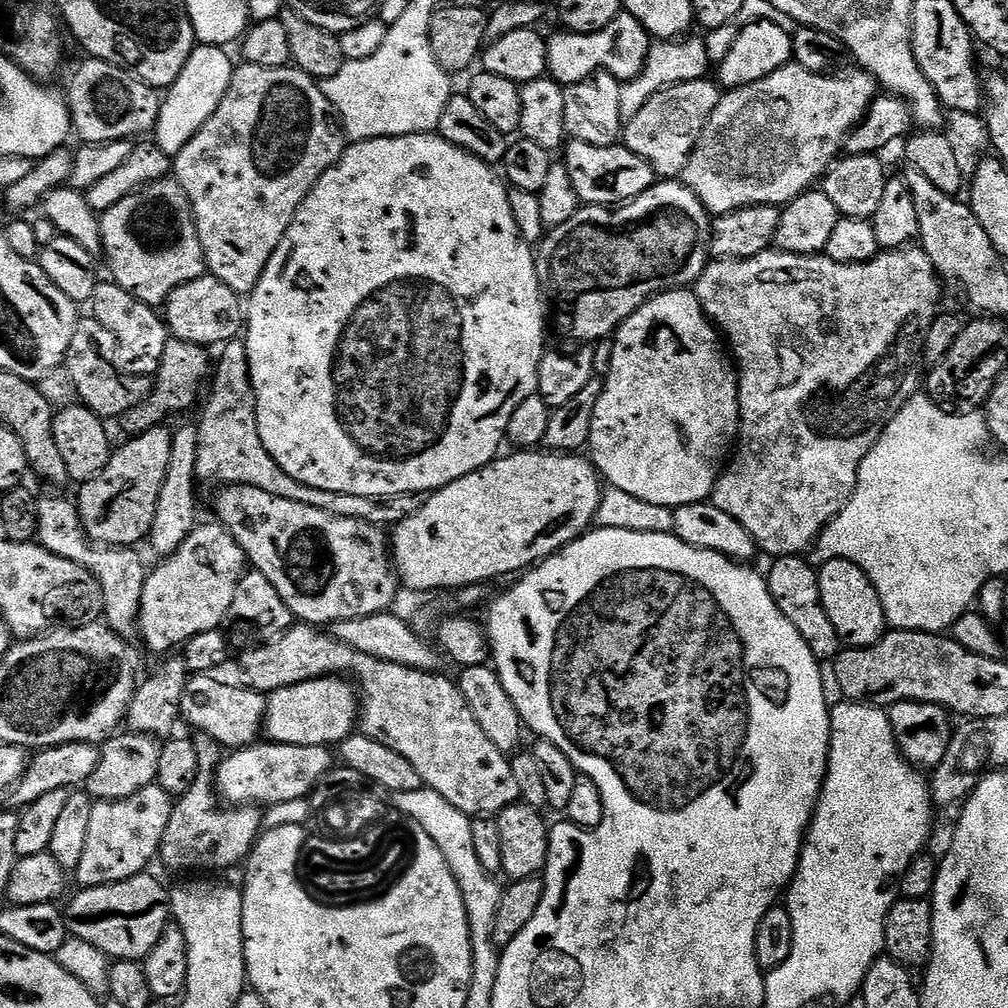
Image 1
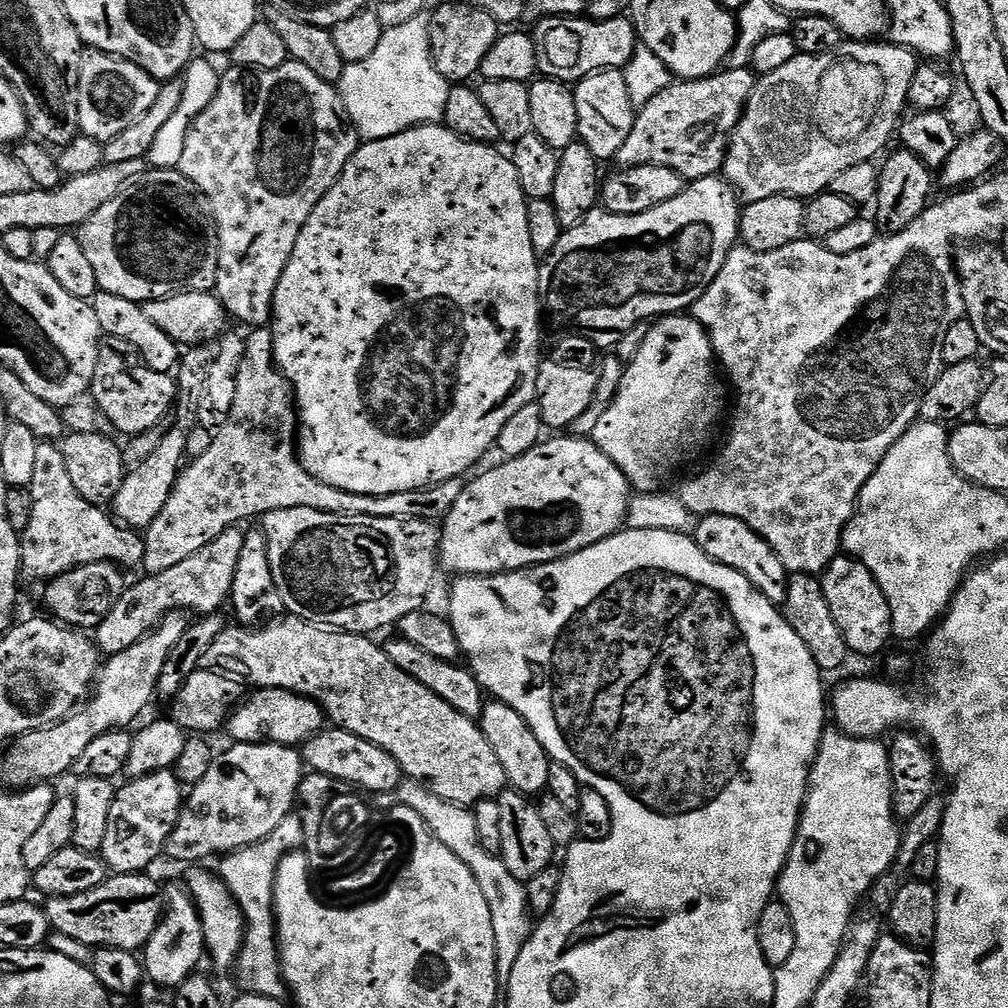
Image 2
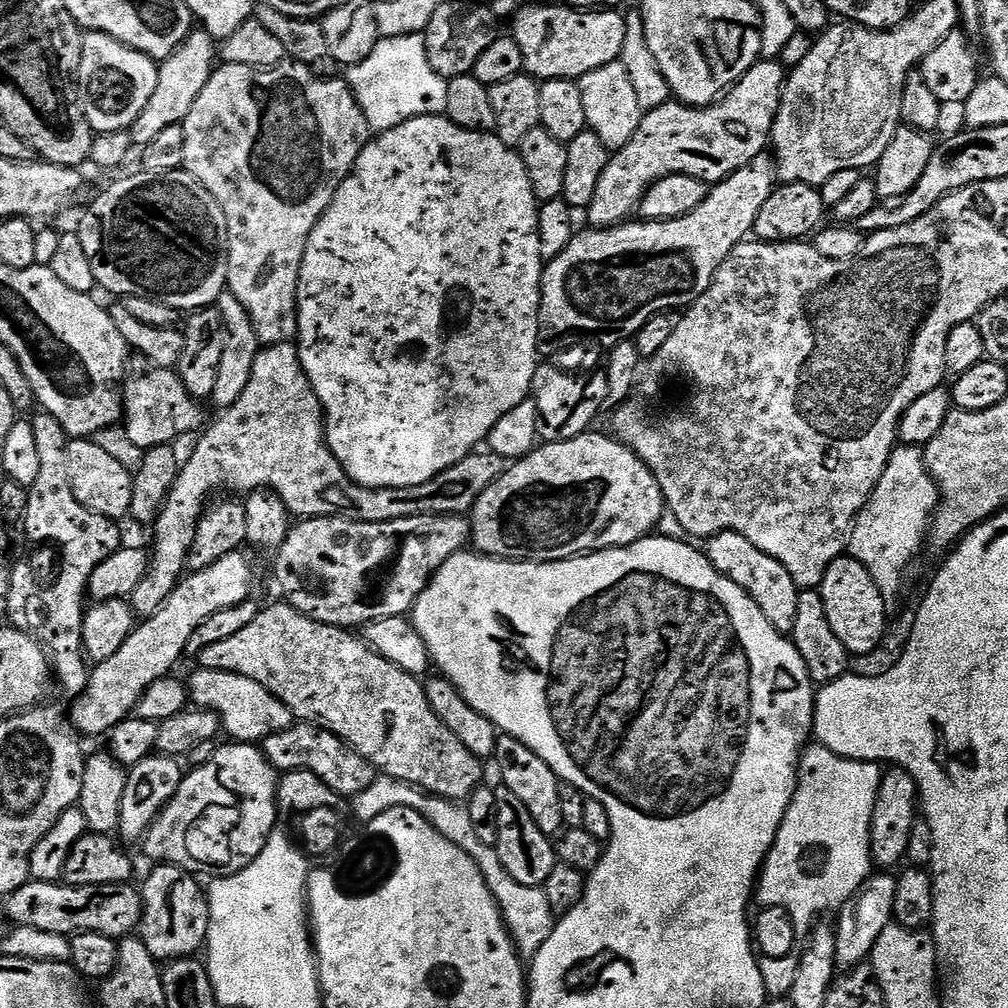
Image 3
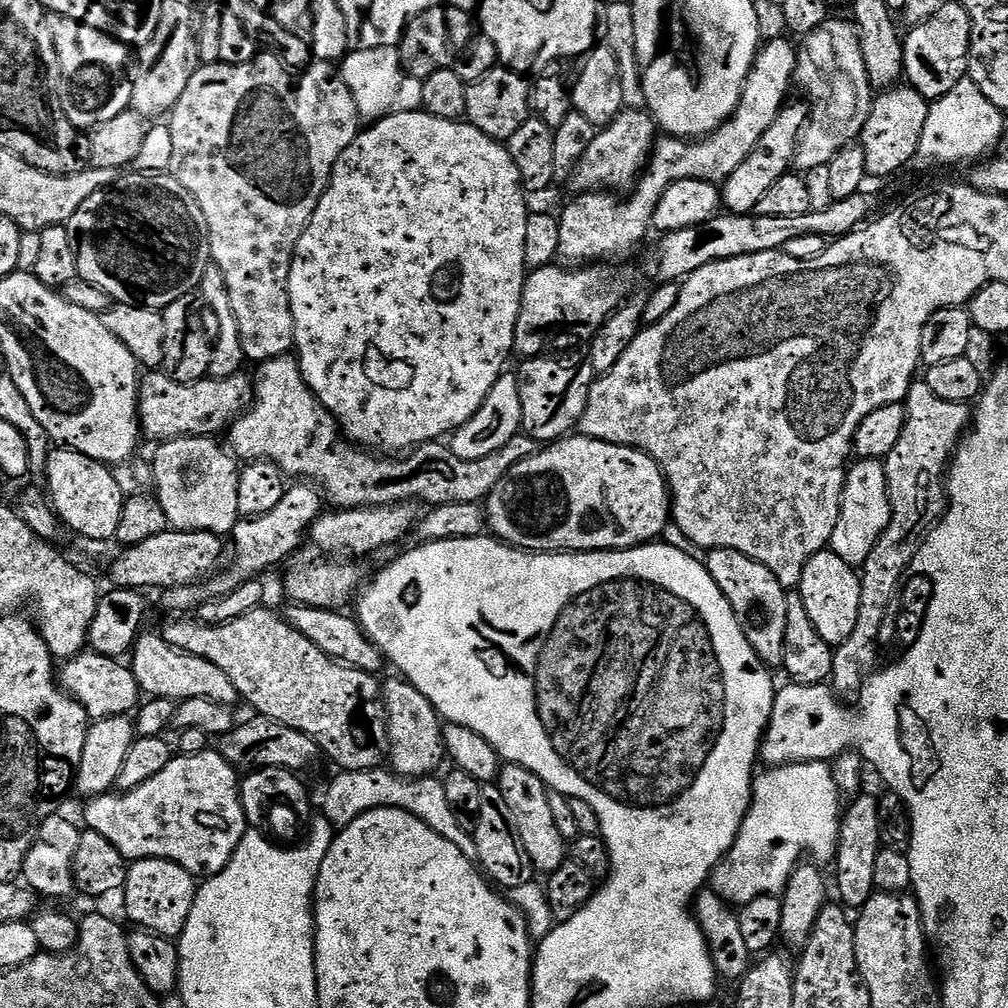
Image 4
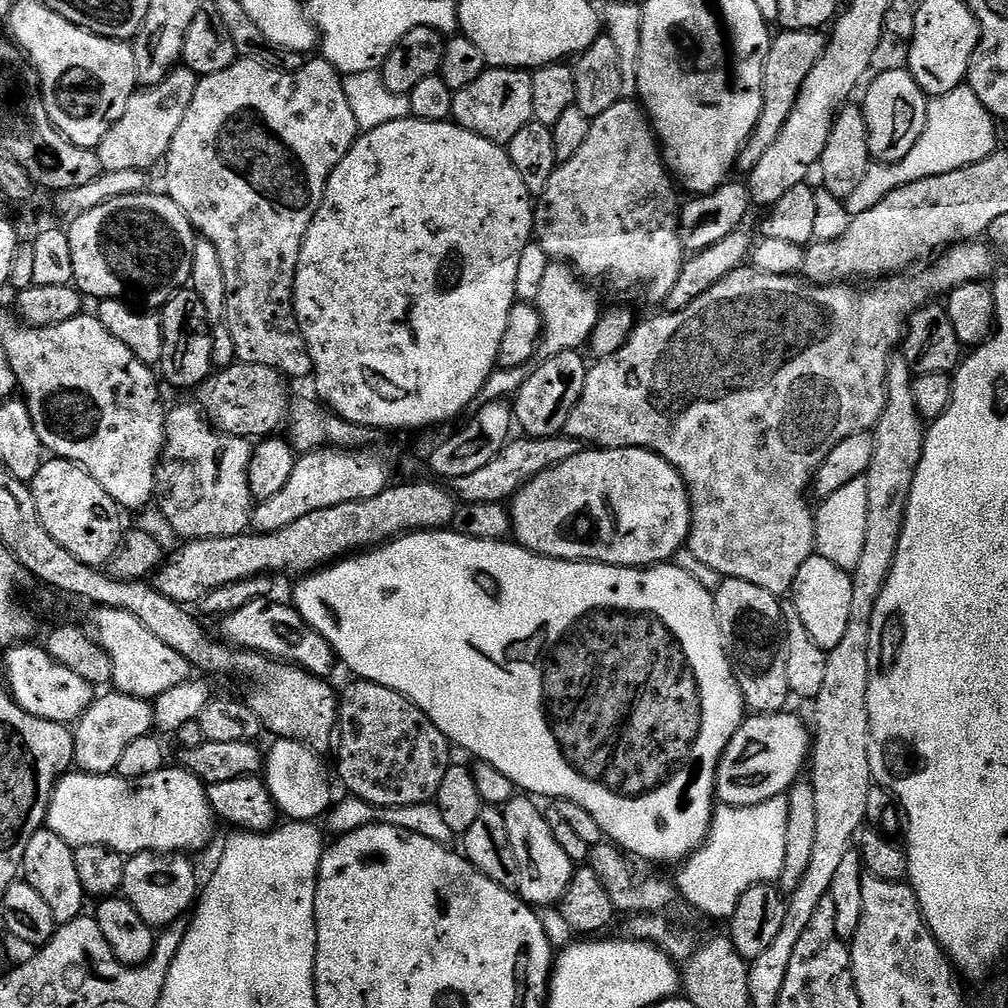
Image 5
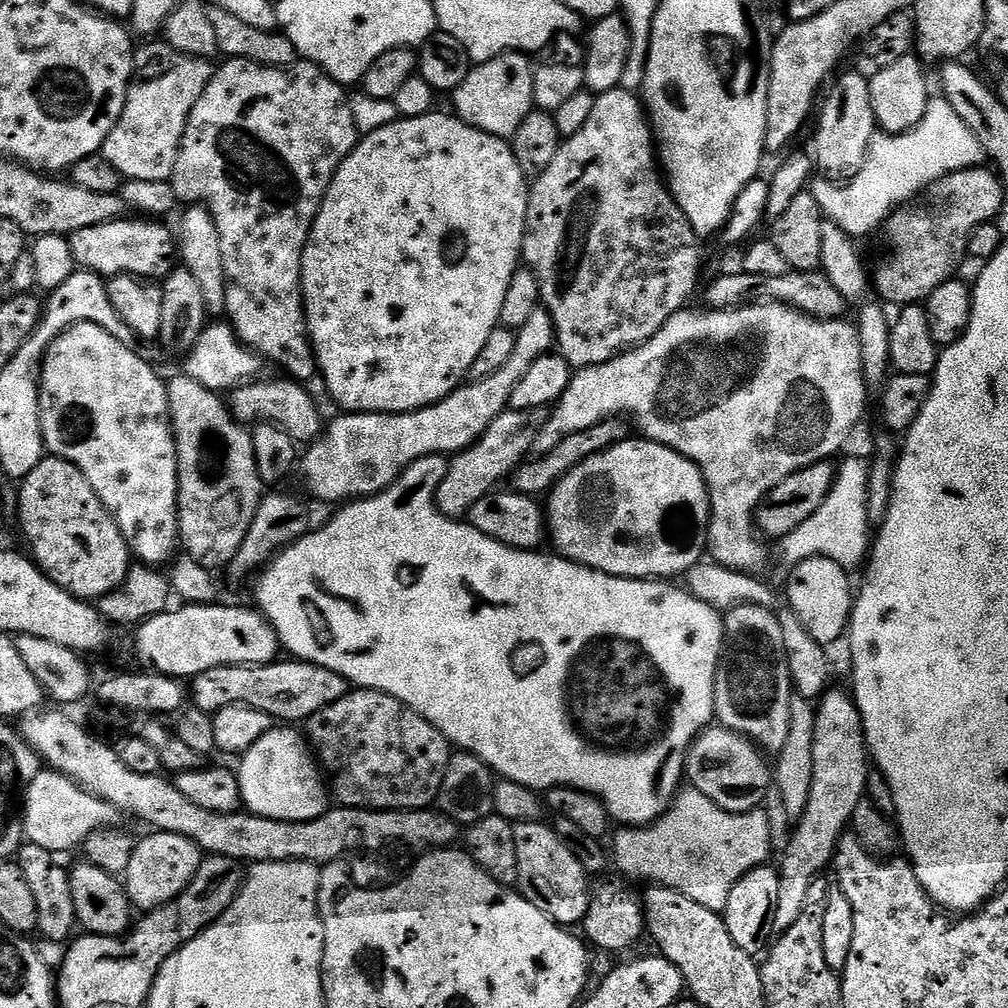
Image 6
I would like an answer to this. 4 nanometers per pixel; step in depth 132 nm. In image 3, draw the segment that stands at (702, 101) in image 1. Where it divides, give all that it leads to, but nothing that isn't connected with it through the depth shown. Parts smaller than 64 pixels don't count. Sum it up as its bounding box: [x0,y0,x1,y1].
[586,58,786,228]

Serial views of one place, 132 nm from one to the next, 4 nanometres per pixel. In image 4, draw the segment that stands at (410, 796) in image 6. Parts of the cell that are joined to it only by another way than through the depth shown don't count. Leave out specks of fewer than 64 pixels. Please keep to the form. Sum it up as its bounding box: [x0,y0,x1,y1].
[363,679,446,778]

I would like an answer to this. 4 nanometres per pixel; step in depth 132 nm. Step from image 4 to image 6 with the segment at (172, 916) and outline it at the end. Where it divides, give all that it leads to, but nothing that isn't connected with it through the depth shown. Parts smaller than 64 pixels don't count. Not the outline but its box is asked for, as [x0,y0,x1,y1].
[122,831,202,910]

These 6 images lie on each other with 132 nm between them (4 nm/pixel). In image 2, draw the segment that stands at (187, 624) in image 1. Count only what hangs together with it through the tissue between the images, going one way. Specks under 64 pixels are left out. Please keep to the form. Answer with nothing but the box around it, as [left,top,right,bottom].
[94,527,244,657]

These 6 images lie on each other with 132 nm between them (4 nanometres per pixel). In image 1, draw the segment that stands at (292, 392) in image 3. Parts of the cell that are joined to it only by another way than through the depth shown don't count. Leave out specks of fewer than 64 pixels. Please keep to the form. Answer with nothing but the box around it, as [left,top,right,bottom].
[196,338,425,526]

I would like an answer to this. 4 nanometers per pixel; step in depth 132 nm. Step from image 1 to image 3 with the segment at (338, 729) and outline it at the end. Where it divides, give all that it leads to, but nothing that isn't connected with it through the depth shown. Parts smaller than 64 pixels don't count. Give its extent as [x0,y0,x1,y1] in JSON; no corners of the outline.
[186,668,294,744]

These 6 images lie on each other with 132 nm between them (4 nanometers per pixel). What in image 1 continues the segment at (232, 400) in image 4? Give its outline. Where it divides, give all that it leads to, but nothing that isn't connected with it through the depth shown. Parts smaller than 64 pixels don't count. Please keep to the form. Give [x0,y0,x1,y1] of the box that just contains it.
[66,318,153,418]

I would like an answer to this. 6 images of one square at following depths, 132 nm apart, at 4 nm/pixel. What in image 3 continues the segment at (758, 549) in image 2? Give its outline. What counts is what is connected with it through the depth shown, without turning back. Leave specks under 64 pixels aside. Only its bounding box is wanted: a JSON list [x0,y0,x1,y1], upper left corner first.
[706,532,801,634]

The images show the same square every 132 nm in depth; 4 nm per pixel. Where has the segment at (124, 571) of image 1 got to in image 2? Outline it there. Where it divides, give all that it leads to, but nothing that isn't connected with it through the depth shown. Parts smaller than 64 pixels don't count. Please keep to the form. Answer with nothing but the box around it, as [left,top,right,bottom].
[20,442,144,582]

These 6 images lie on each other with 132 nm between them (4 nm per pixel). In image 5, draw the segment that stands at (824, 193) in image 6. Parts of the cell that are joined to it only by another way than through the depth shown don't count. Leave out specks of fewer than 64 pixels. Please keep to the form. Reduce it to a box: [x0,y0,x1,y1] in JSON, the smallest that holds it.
[847,86,997,216]

